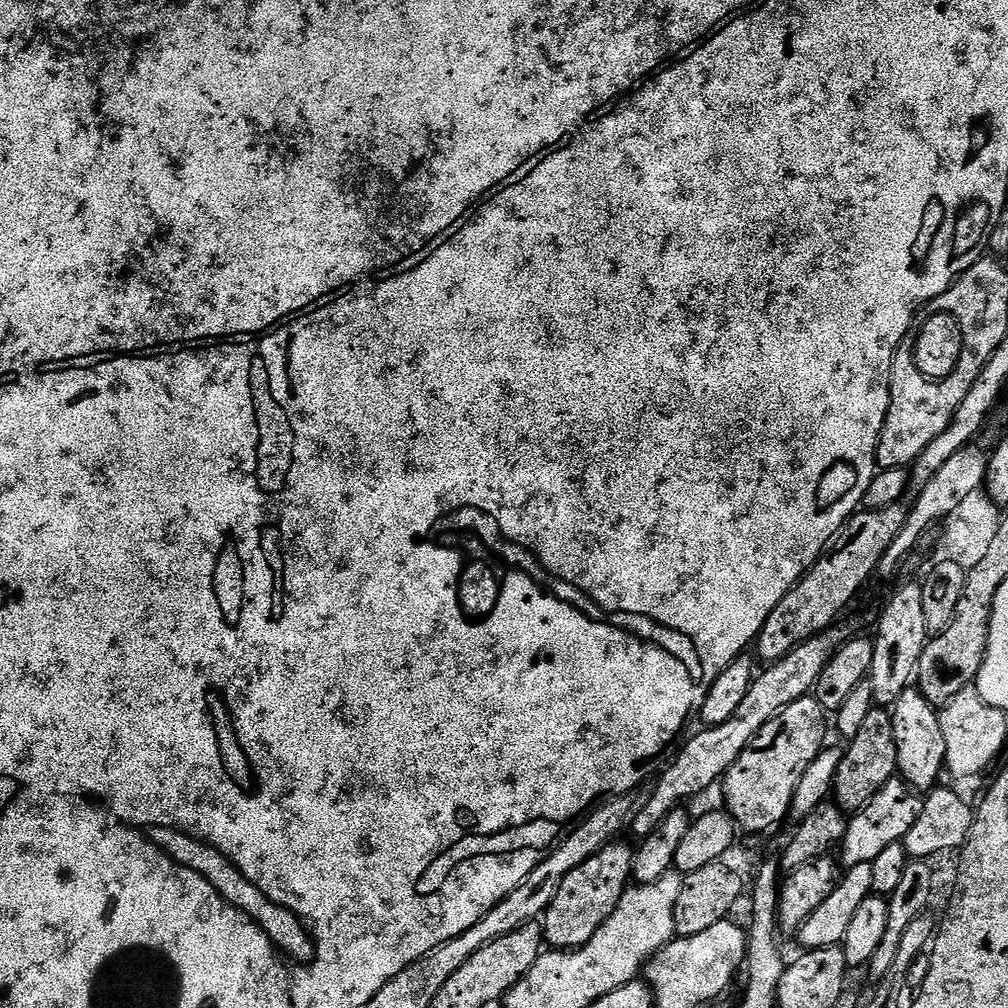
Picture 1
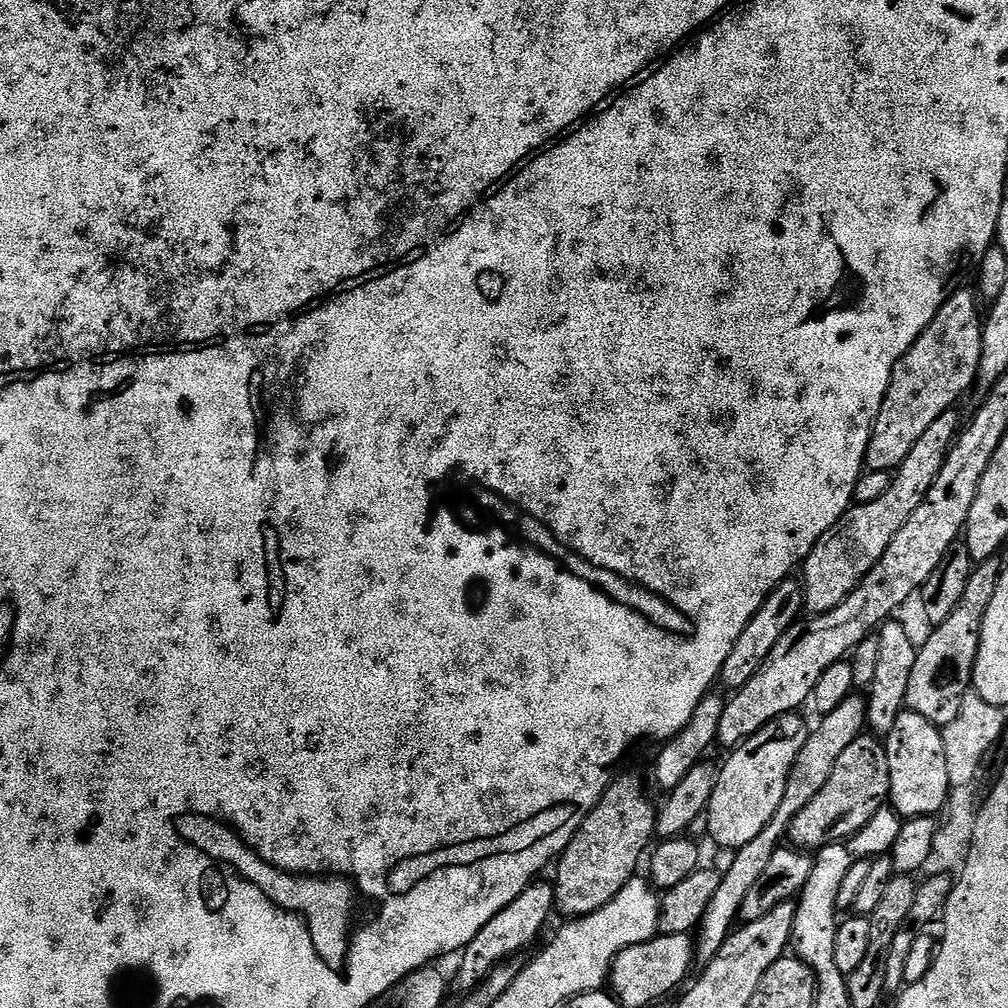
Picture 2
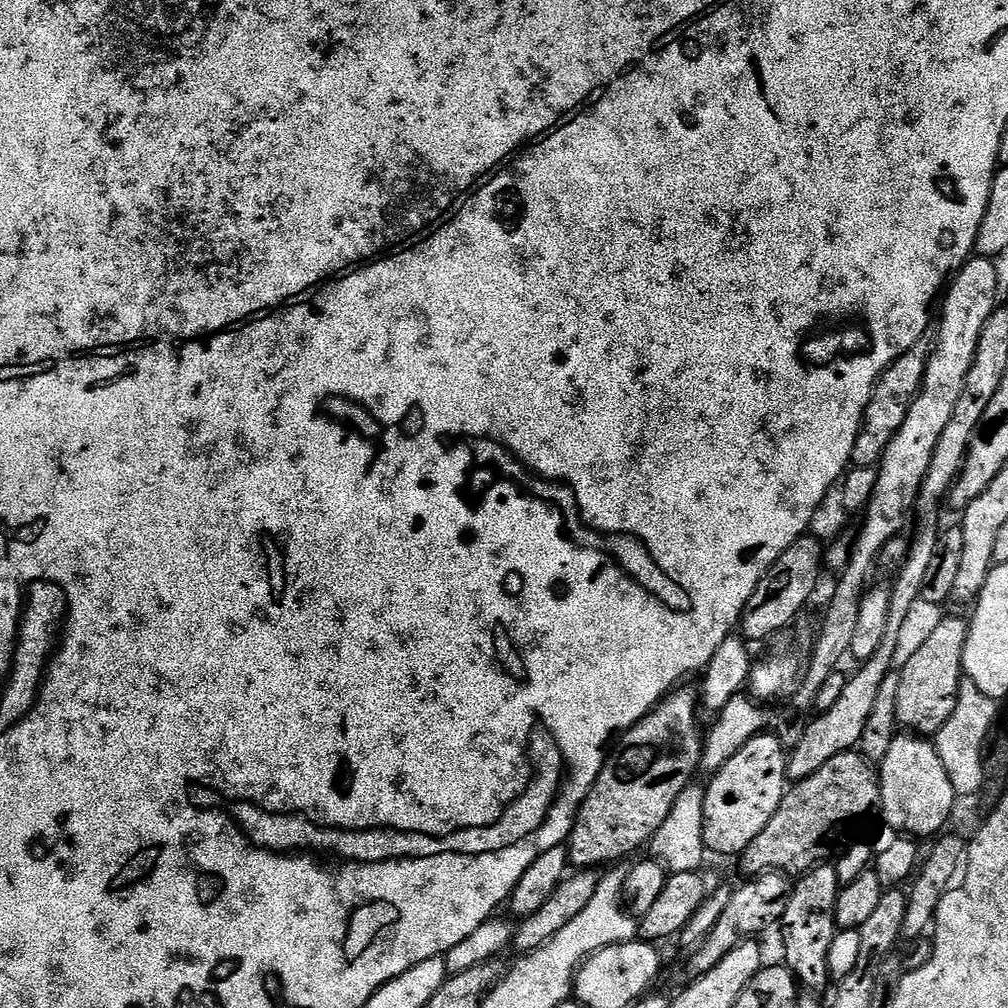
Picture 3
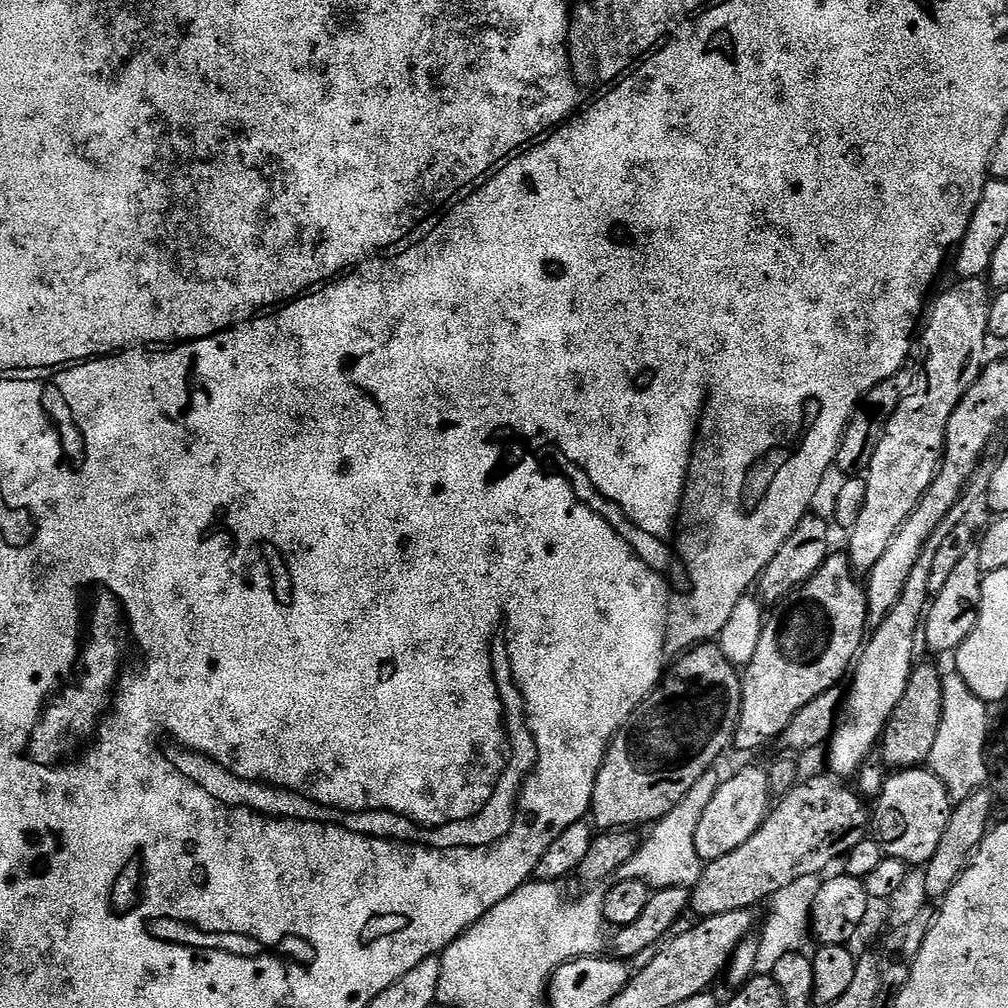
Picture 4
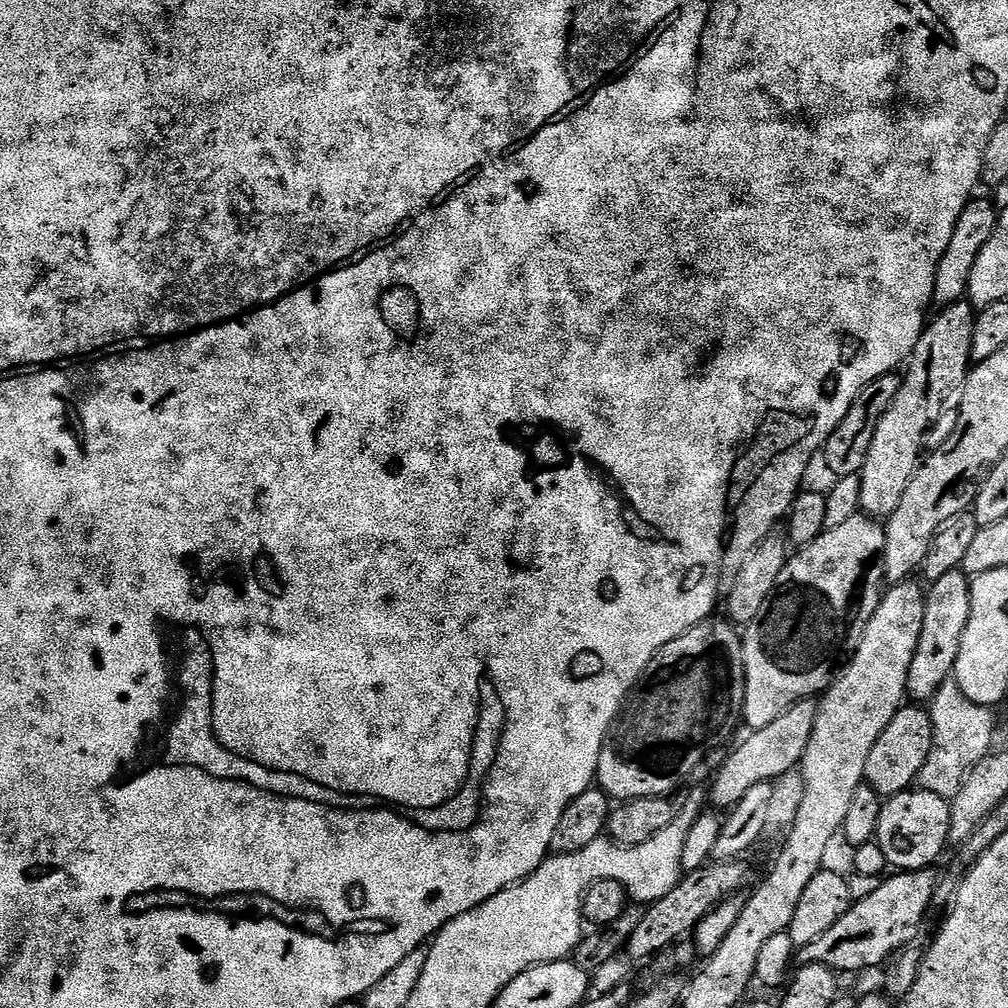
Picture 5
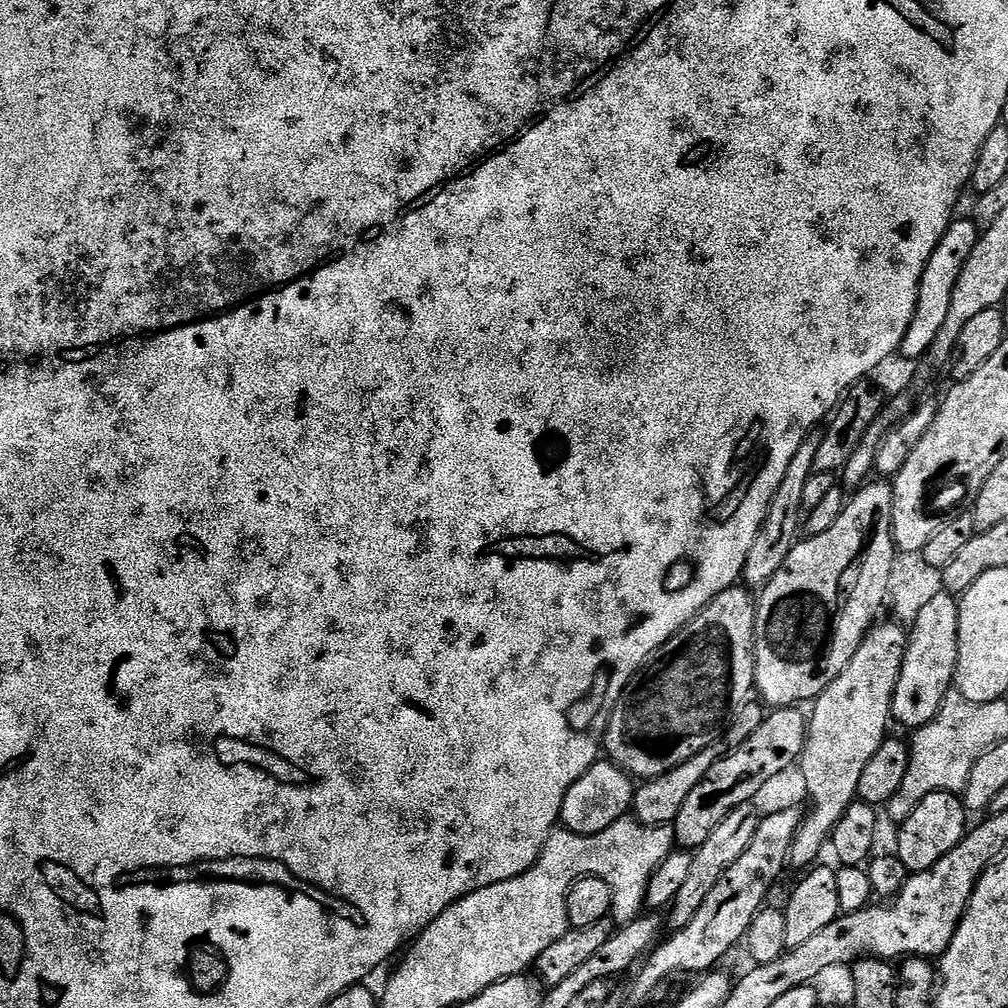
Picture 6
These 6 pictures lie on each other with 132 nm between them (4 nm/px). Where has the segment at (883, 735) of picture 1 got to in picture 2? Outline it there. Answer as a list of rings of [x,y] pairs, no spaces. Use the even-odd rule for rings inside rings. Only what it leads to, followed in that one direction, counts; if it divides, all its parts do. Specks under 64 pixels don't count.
[[[862,734],[842,750],[826,786],[822,786],[814,802],[809,802],[806,810],[792,820],[787,839],[801,850],[819,850],[827,844],[847,841],[855,832],[861,832],[866,822],[889,803],[889,790],[890,766],[883,743],[871,734]]]

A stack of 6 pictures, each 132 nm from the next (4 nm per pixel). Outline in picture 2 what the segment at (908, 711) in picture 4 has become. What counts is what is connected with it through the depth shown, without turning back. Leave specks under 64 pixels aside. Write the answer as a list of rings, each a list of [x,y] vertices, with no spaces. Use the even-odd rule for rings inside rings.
[[[993,558],[973,567],[970,582],[966,582],[966,590],[962,594],[962,602],[954,606],[946,622],[933,627],[929,641],[920,646],[916,653],[914,670],[910,670],[910,686],[906,686],[906,708],[914,714],[922,714],[922,718],[930,718],[930,722],[937,726],[949,724],[958,718],[962,698],[973,687],[972,668],[978,658],[986,610],[994,599],[994,590],[998,590],[1002,571],[998,561]]]

